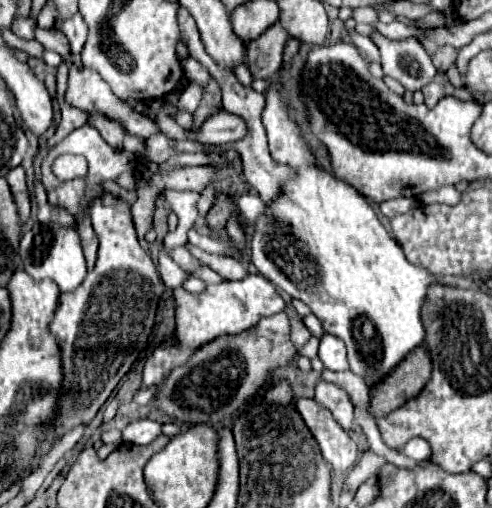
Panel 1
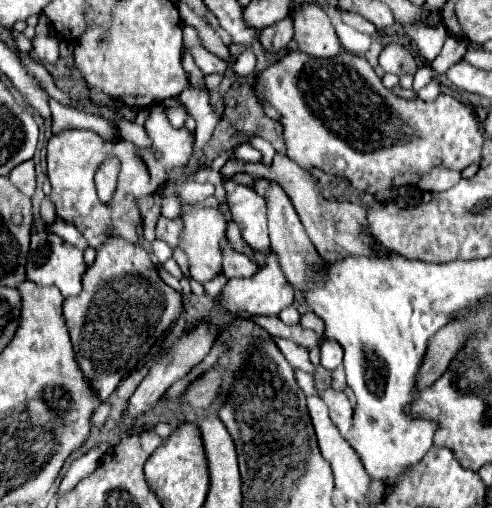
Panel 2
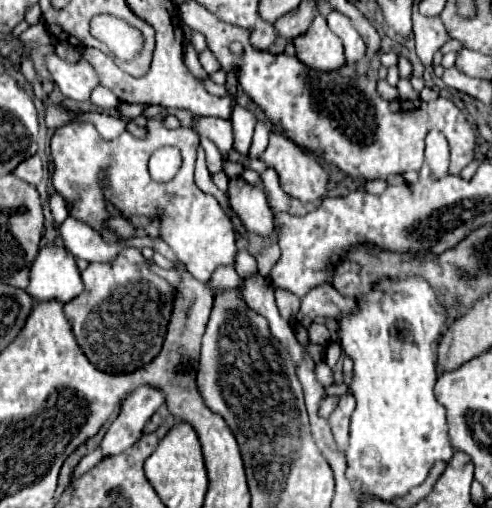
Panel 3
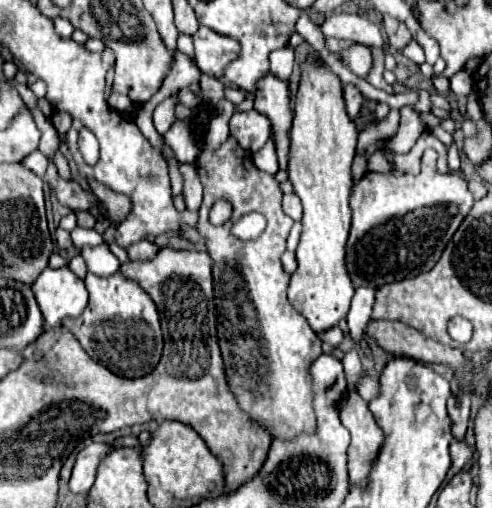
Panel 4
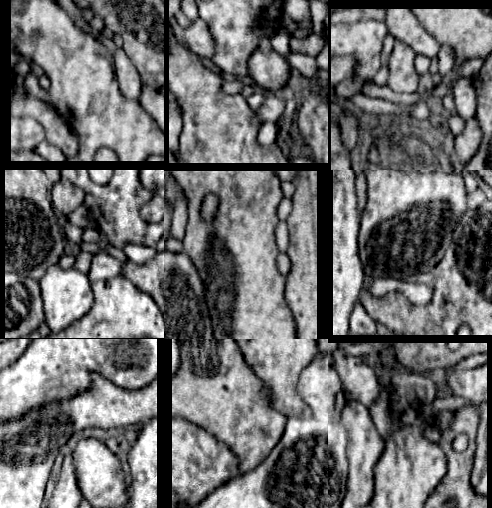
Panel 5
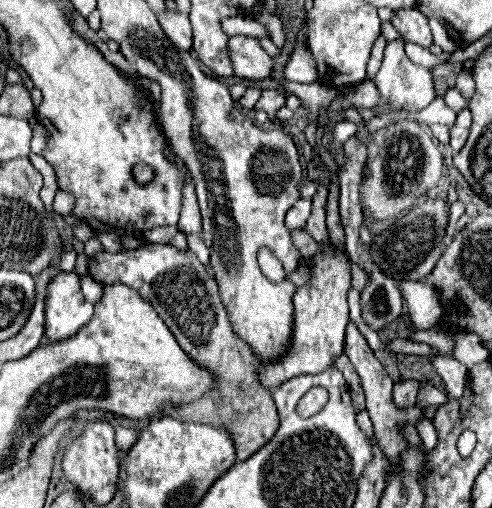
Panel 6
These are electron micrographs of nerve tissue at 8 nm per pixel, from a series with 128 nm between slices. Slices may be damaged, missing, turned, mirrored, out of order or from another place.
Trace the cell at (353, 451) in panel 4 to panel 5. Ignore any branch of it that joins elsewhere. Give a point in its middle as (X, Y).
(366, 447)

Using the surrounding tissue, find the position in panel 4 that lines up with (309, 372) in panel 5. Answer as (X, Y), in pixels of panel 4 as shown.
(301, 372)

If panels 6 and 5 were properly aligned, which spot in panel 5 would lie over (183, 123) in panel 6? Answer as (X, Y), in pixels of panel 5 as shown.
(187, 117)

